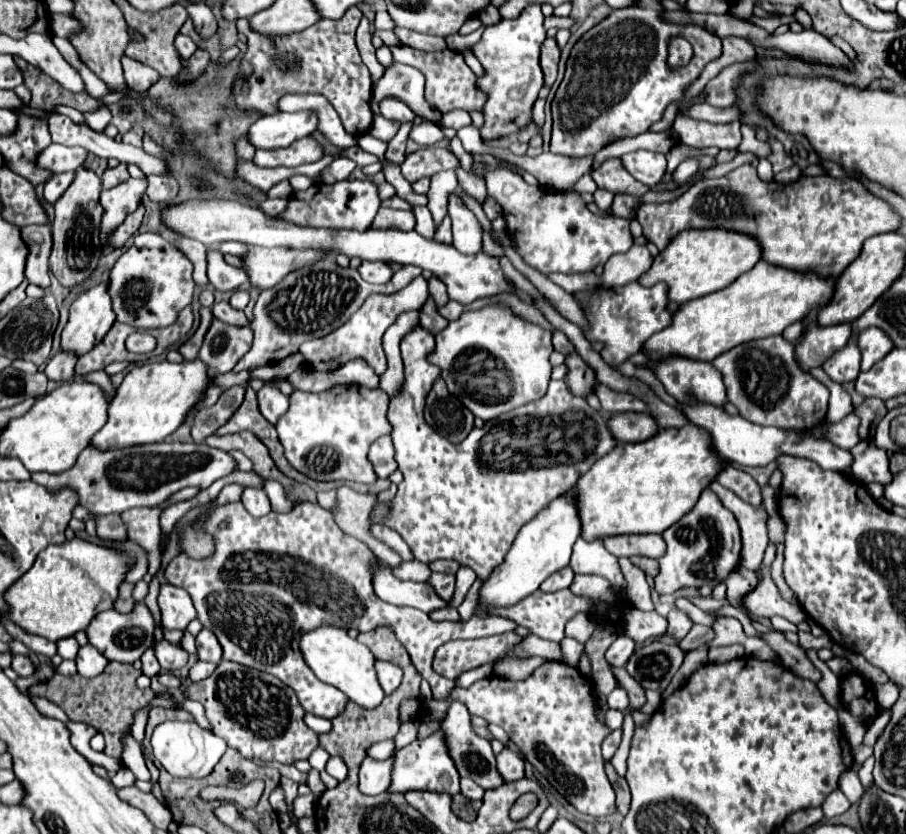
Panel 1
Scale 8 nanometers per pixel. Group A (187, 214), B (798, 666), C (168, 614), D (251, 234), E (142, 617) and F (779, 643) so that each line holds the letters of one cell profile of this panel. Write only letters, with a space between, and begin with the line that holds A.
A D
B F
C
E

